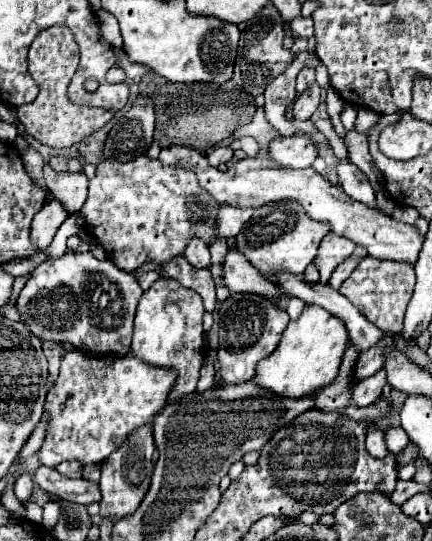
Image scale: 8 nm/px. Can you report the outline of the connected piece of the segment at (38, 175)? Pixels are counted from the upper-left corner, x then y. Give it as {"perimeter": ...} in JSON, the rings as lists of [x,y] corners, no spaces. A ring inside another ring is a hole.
{"perimeter":[[[30,146],[25,152],[25,154],[22,156],[22,160],[24,167],[31,179],[43,188],[43,191],[46,196],[46,201],[44,205],[47,204],[54,198],[54,195],[50,192],[50,190],[46,187],[45,184],[42,171],[42,167],[45,163],[43,157],[38,151],[36,151],[32,146]]]}

